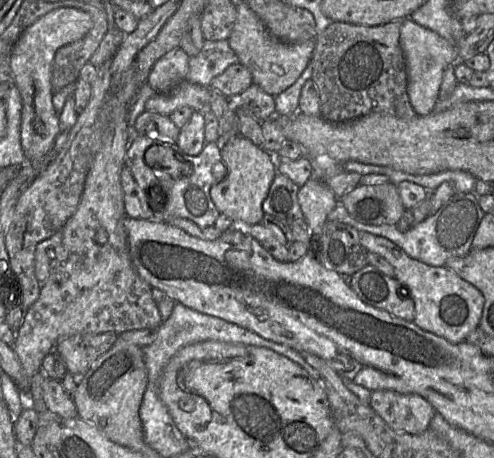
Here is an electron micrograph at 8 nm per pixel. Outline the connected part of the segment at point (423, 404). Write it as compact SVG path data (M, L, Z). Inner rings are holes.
M393 390L371 392L370 406L393 430L414 435L428 430L436 412L422 396Z

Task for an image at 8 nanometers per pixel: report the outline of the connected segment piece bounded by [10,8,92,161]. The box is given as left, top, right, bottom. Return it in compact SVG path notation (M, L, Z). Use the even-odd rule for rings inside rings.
M72 8L55 9L28 26L15 42L10 56L10 67L14 85L18 88L22 100L21 146L27 161L45 156L54 144L59 132L59 118L53 107L51 86L51 67L55 52L60 47L82 39L92 27L90 16Z

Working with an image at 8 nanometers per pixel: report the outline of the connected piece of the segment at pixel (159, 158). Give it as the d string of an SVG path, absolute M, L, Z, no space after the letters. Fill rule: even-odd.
M162 146L149 147L145 152L144 160L149 167L161 170L175 179L188 176L192 172L190 162L174 150Z

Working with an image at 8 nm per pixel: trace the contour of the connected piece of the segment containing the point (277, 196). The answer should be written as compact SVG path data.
M276 174L268 195L262 204L264 213L290 226L296 220L303 219L298 202L299 186L282 174Z

